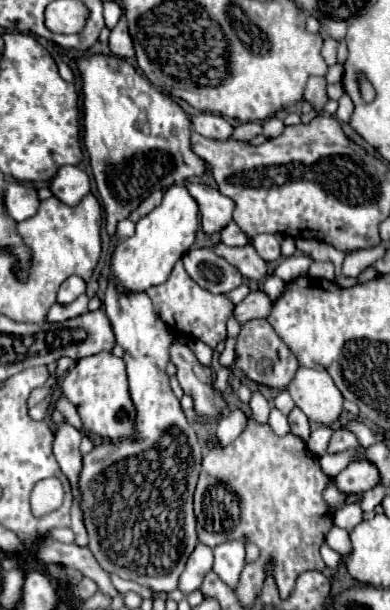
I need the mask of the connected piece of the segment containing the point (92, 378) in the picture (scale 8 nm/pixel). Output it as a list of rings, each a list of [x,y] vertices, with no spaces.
[[[96,353],[84,357],[64,375],[60,387],[68,401],[78,409],[86,435],[108,437],[112,441],[134,435],[134,405],[128,395],[124,359],[114,357],[112,353]]]

